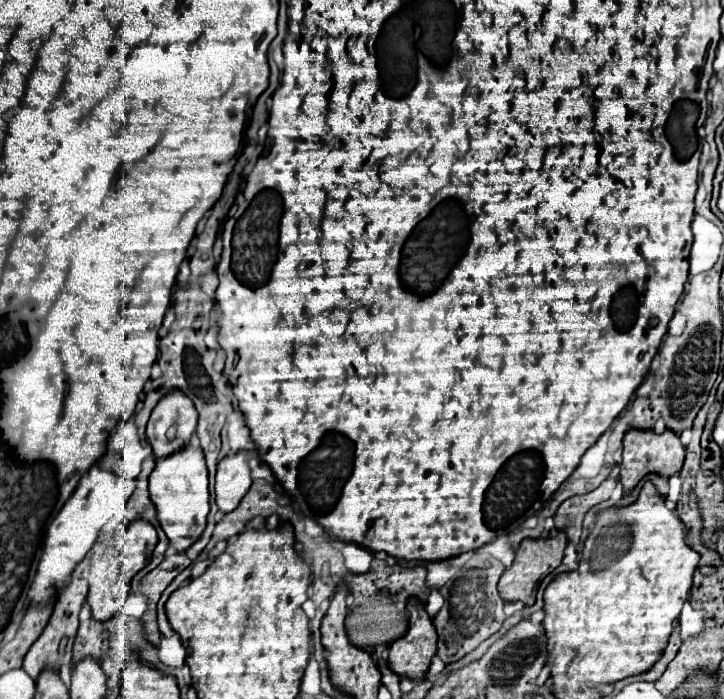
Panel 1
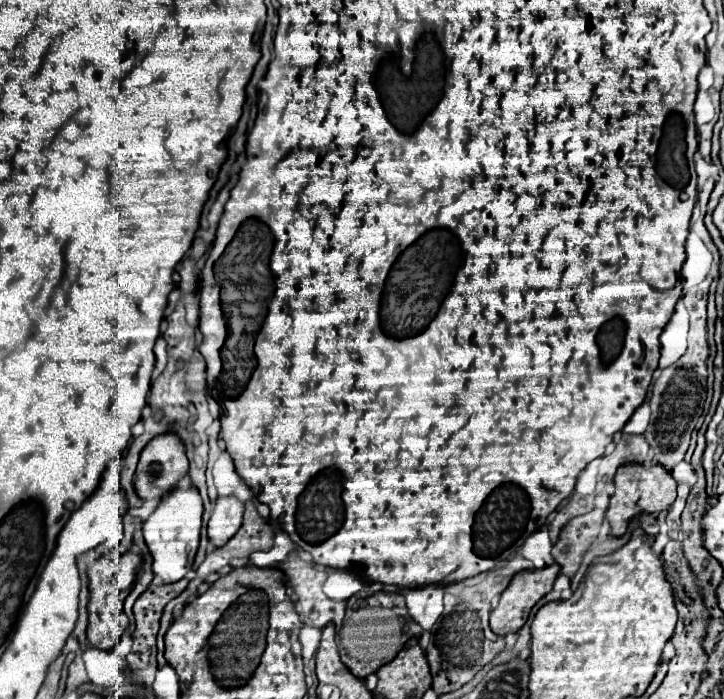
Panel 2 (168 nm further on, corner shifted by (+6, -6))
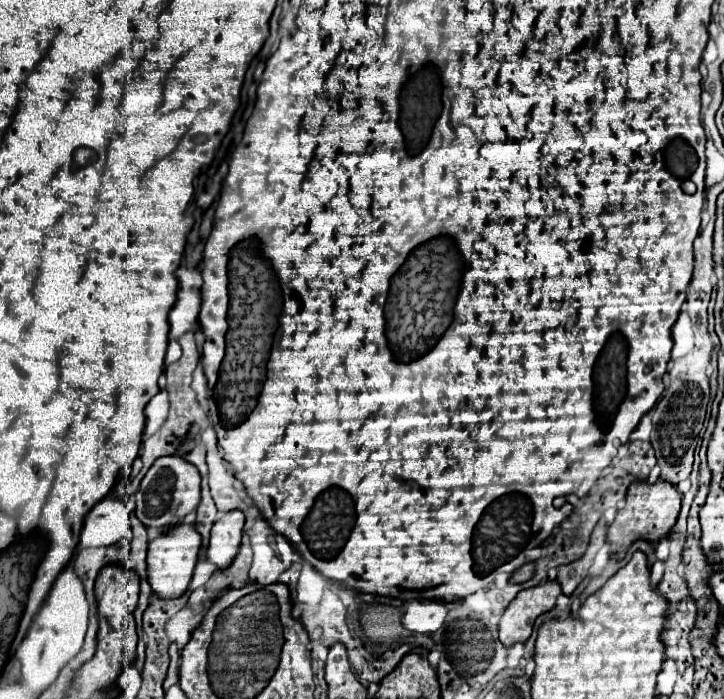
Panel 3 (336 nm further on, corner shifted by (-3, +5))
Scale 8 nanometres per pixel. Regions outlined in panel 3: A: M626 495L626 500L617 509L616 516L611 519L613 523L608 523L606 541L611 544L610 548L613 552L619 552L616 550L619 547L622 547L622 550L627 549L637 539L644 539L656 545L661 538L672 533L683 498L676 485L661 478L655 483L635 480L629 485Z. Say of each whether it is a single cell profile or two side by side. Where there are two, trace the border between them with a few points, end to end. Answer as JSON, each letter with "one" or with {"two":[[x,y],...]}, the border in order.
{"A":"one"}

